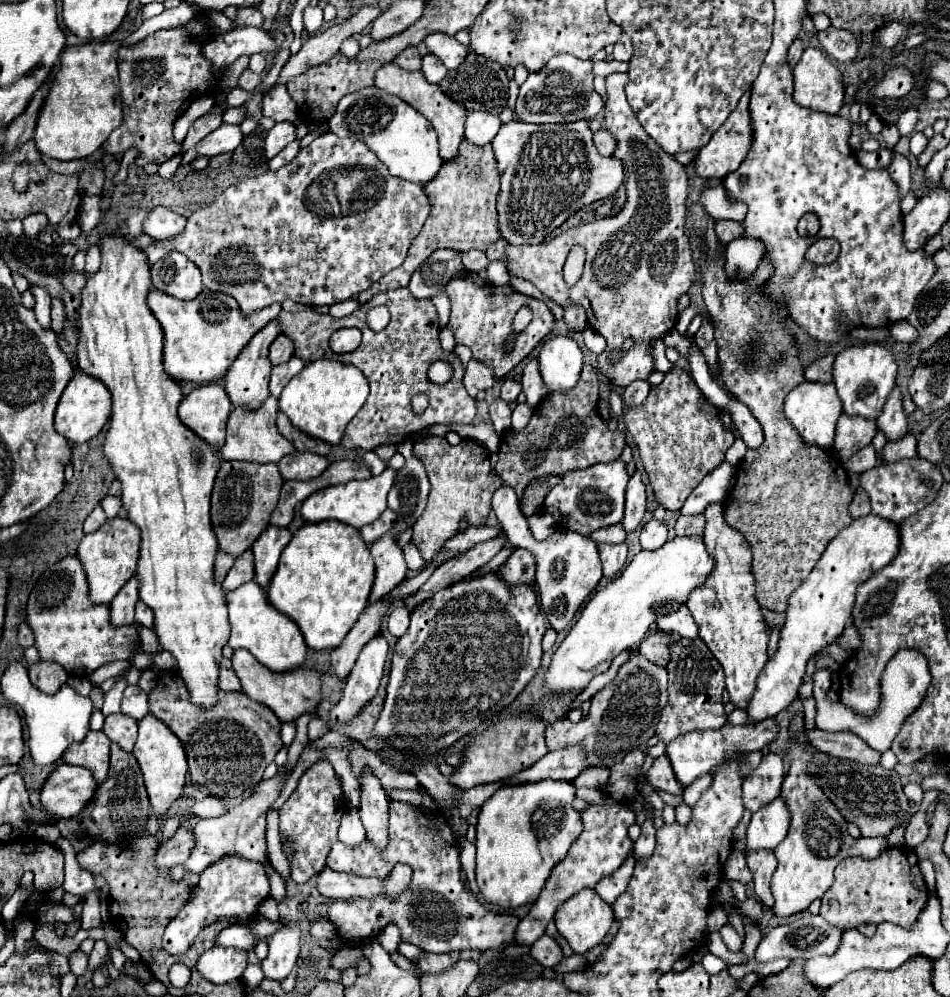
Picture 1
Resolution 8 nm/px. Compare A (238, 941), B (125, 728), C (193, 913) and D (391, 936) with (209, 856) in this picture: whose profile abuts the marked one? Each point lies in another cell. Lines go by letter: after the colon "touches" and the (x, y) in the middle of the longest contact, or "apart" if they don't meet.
A: apart
B: apart
C: touches (244, 858)
D: apart

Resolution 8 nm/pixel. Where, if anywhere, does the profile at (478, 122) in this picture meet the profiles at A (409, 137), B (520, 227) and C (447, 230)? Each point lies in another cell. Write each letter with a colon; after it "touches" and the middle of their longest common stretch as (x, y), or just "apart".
A: apart
B: touches (497, 133)
C: touches (476, 144)

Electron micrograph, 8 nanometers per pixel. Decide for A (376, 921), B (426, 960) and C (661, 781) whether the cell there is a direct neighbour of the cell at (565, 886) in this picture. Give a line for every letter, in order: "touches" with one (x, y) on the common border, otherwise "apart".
A: touches (515, 930)
B: apart
C: apart

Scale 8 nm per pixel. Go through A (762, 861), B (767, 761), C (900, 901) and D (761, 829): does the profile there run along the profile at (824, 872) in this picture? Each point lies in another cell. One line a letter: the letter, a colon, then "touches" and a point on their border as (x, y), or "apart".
A: touches (771, 878)
B: touches (781, 785)
C: touches (846, 858)
D: touches (790, 820)

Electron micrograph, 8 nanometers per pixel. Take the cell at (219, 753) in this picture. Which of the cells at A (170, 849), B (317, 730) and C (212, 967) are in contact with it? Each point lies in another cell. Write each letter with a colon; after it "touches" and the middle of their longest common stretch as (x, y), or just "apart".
A: apart
B: apart
C: apart

